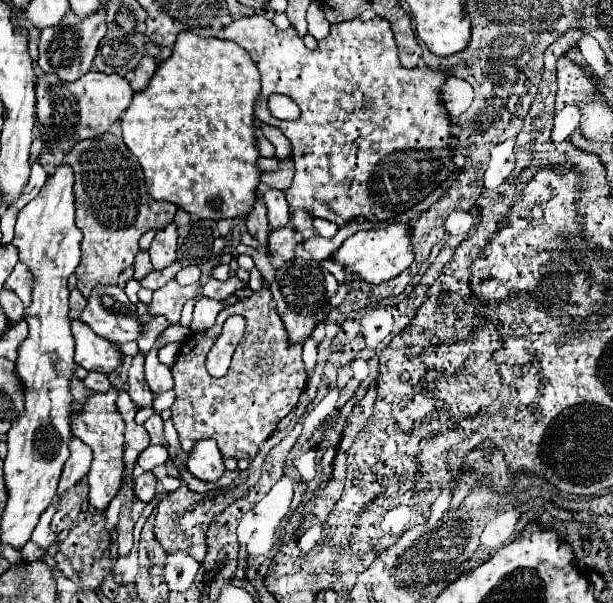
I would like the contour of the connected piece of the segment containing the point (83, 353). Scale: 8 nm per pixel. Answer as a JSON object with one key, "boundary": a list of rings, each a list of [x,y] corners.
{"boundary":[[[72,320],[70,326],[72,326],[74,340],[76,340],[74,362],[78,366],[108,374],[120,364],[122,352],[112,342],[96,336],[94,330],[82,320]]]}

